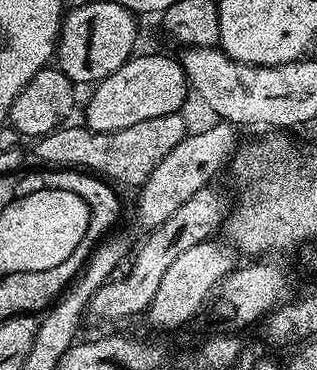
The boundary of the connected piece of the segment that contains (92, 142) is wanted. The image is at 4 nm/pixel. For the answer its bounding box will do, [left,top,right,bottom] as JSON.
[34,113,187,187]

